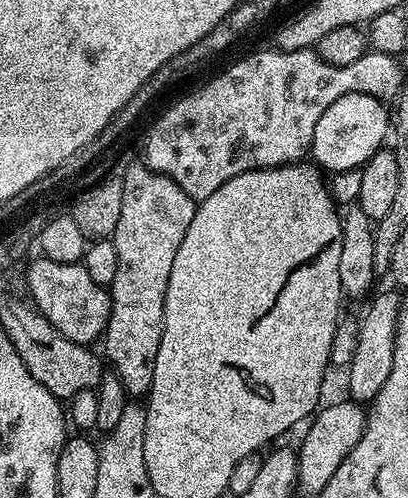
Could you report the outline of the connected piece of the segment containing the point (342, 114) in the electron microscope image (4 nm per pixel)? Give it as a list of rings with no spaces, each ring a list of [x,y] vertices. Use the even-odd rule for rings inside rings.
[[[348,94],[339,96],[323,116],[319,116],[319,124],[315,124],[315,136],[311,147],[311,158],[322,171],[338,172],[362,167],[375,156],[375,152],[386,145],[385,137],[391,134],[391,114],[385,111],[386,103],[369,94]]]

